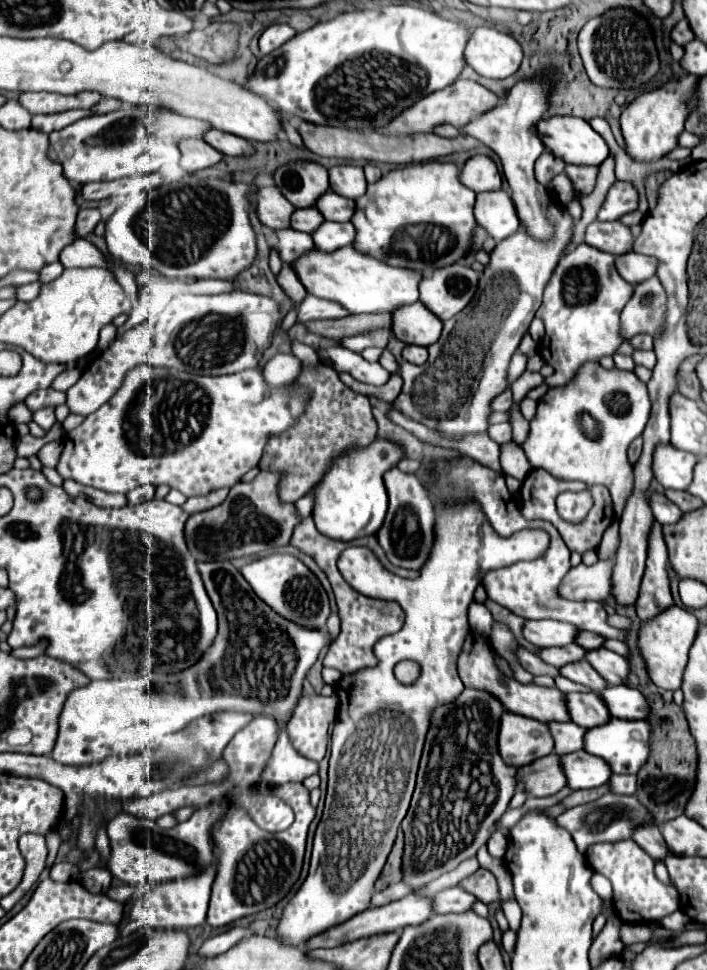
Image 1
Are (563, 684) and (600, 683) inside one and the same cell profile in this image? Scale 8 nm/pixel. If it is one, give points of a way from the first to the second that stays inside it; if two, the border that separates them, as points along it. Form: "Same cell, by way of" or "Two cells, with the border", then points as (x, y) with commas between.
Two cells, with the border (561, 675), (565, 676), (566, 678), (569, 678), (572, 682), (583, 684), (583, 687), (587, 687), (589, 690)

